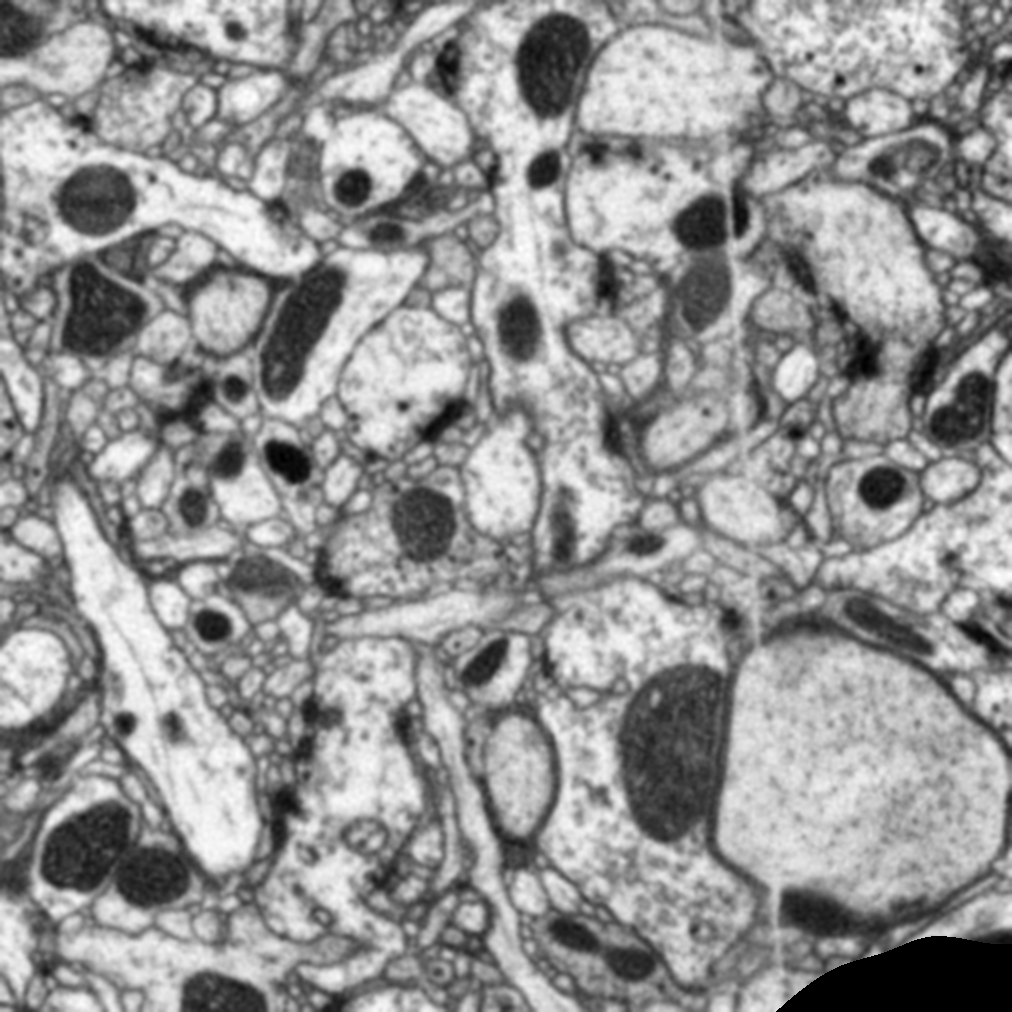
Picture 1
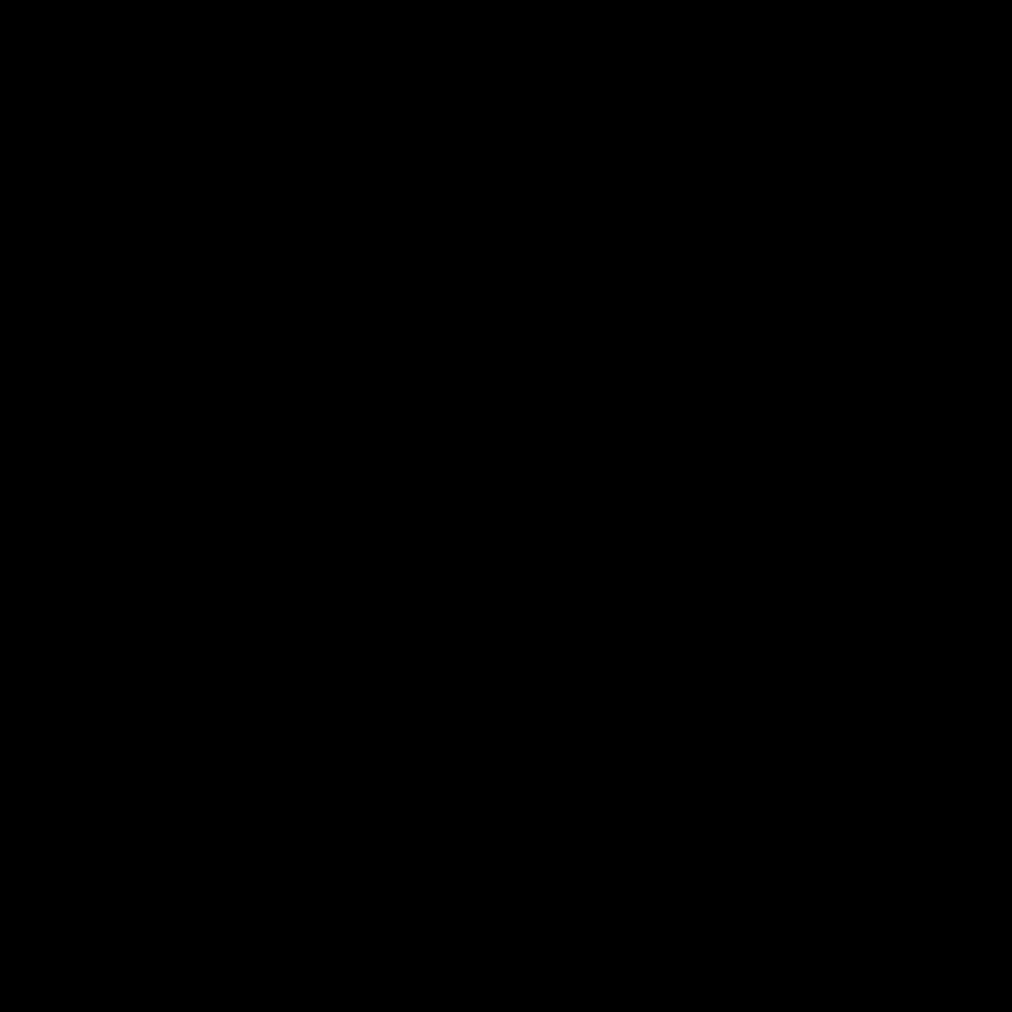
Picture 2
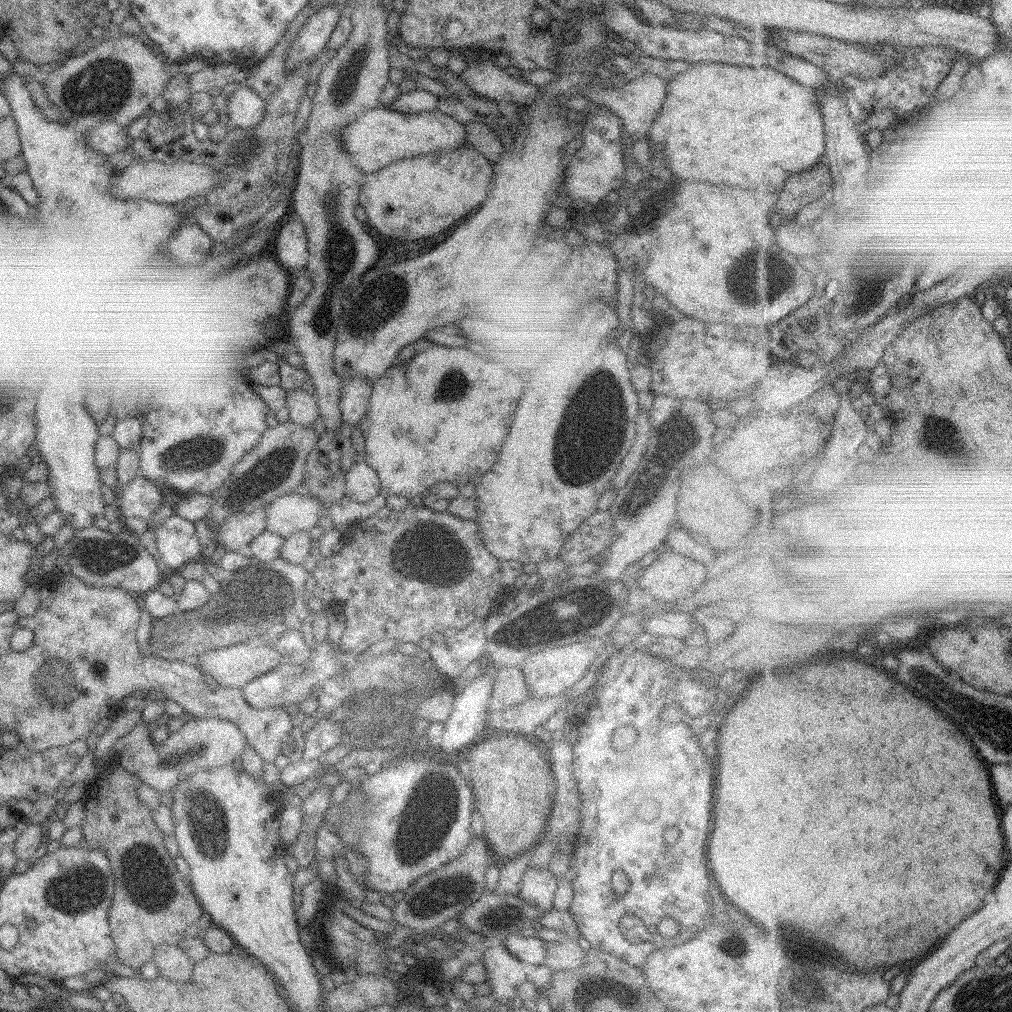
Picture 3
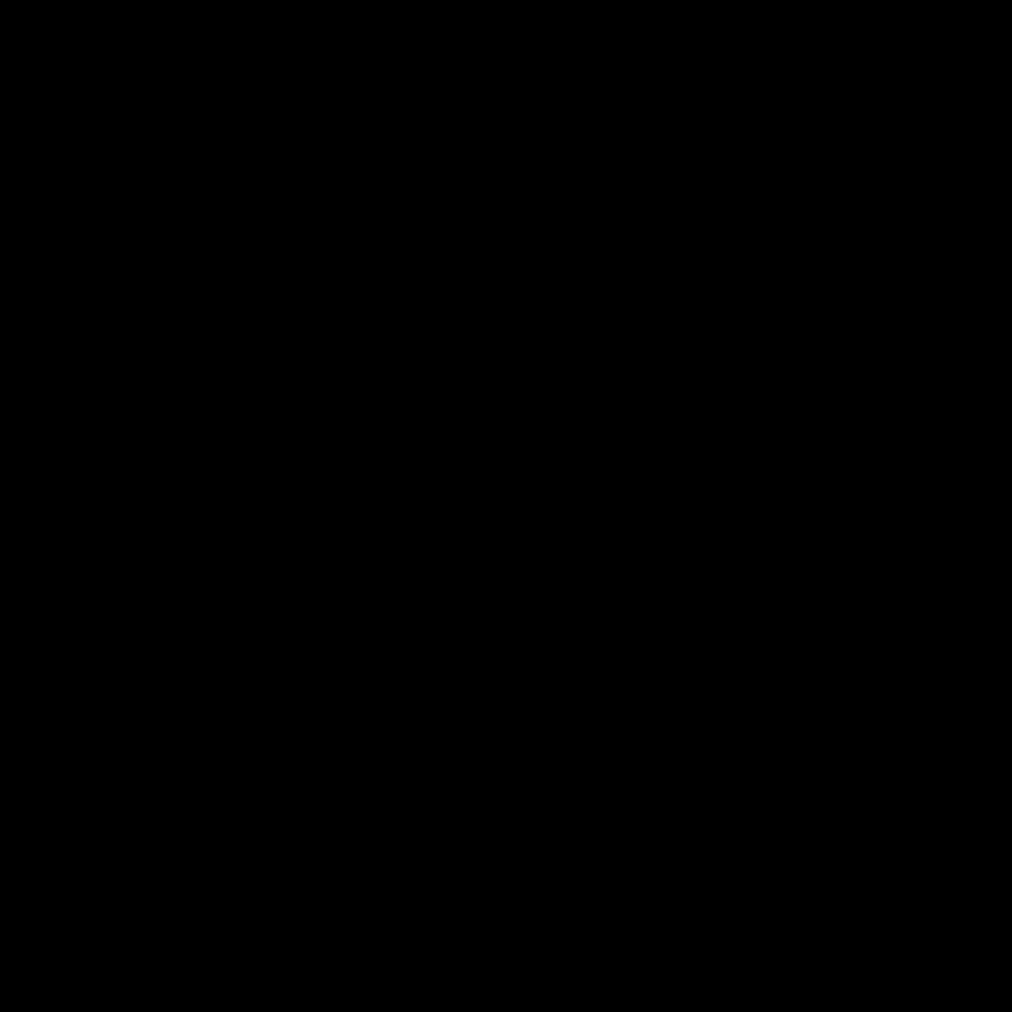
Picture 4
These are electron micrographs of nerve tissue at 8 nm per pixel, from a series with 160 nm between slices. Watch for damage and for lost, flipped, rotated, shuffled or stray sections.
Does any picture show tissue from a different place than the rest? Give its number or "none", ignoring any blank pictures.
none

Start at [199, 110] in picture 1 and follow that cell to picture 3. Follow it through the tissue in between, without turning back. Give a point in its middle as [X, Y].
[244, 109]

